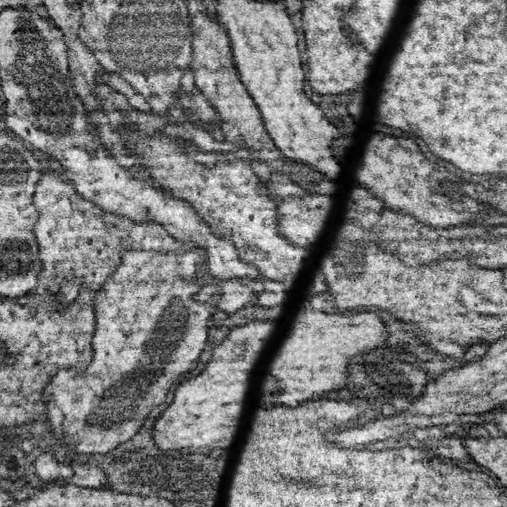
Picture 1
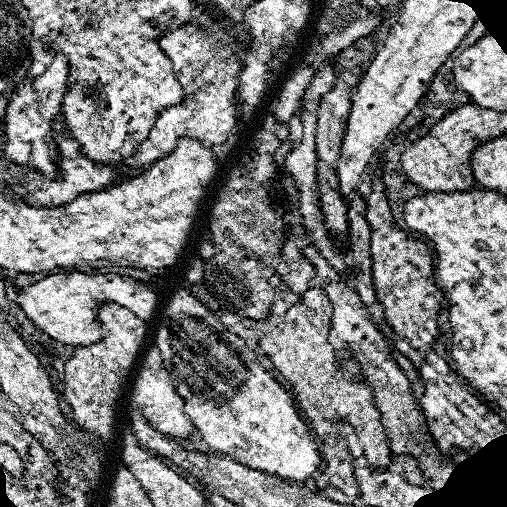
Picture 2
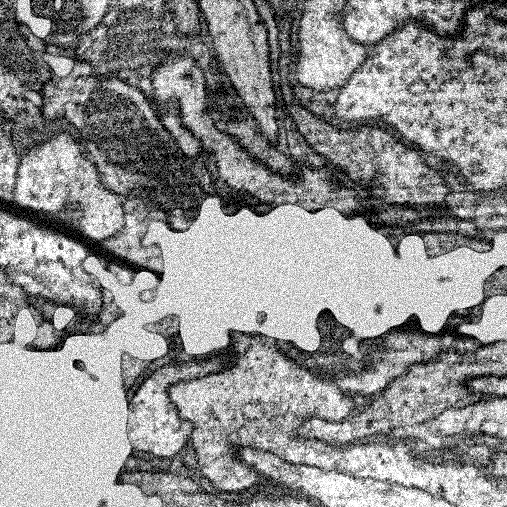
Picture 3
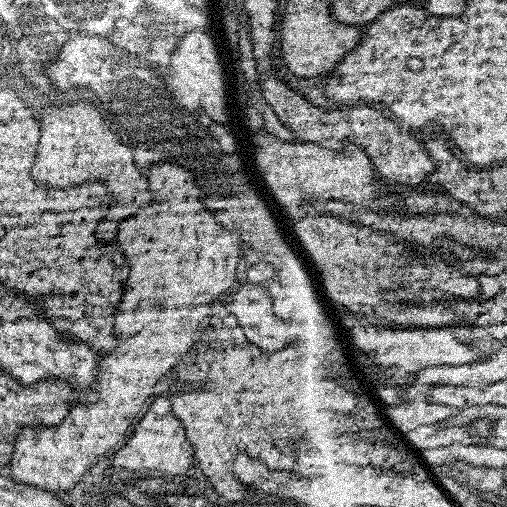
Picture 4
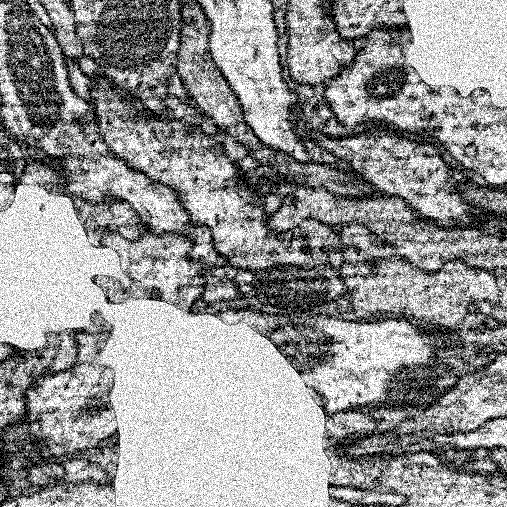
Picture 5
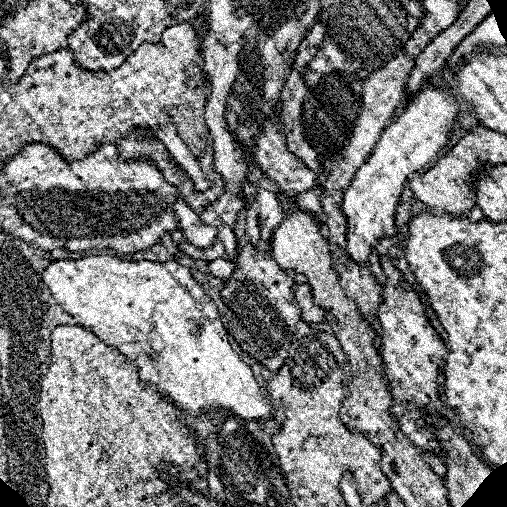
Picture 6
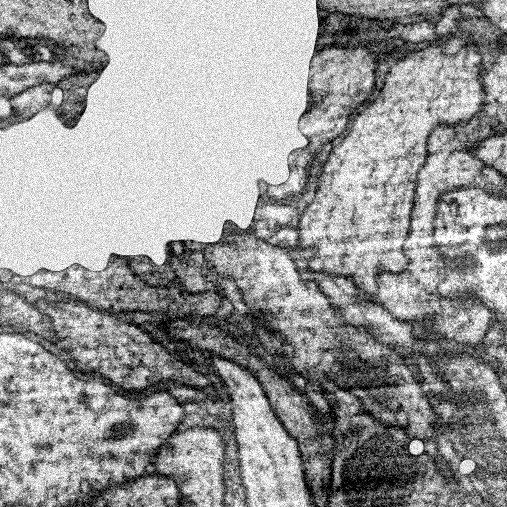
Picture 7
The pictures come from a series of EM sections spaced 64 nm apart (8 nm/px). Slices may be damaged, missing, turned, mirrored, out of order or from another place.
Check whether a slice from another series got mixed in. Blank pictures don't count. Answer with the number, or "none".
none

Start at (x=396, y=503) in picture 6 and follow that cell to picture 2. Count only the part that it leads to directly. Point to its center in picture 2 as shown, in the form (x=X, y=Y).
(x=406, y=466)

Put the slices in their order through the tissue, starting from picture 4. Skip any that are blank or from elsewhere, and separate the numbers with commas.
4, 3, 2, 7, 5, 1, 6

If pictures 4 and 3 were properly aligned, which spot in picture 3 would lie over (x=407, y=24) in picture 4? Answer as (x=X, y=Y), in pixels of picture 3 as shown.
(x=415, y=44)

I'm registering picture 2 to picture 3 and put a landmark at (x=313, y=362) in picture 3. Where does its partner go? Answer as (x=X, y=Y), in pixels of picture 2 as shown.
(x=176, y=373)

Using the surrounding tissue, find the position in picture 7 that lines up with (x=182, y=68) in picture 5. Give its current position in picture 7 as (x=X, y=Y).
(x=330, y=437)

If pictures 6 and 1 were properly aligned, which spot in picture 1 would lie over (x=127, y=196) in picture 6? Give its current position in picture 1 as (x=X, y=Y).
(x=152, y=331)

